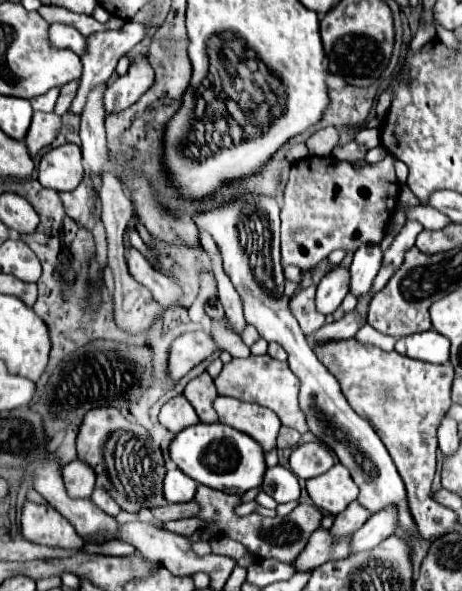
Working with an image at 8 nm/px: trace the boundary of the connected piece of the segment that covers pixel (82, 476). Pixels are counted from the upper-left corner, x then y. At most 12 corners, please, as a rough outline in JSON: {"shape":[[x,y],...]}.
{"shape":[[83,460],[61,470],[71,498],[89,498],[95,472]]}

